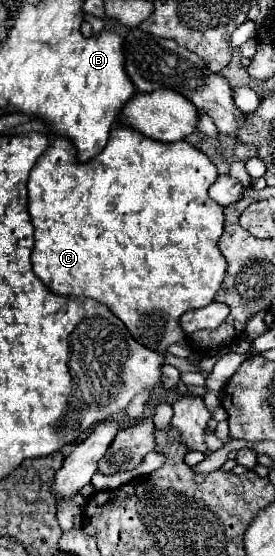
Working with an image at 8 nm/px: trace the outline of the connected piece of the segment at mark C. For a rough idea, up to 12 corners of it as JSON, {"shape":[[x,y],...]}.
{"shape":[[114,127],[28,177],[32,269],[148,349],[226,273],[216,165]]}

